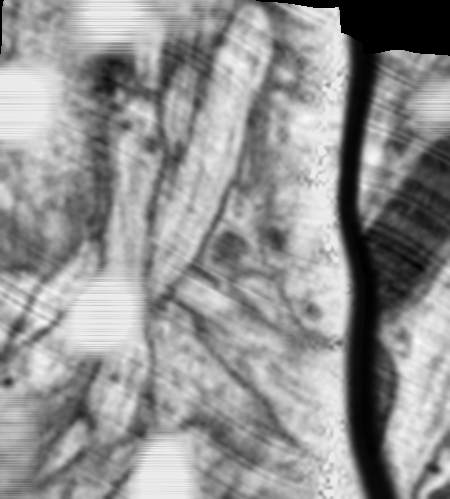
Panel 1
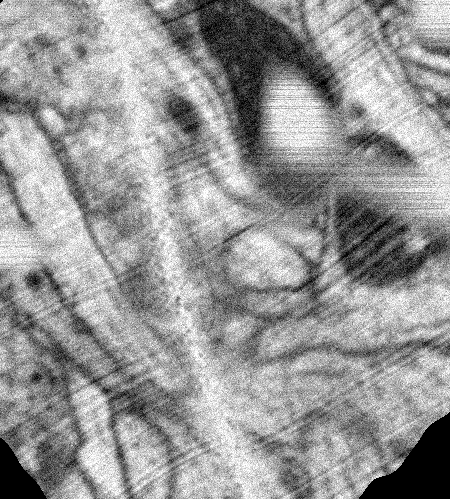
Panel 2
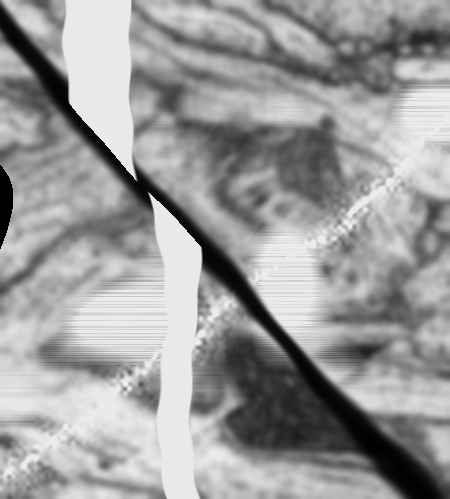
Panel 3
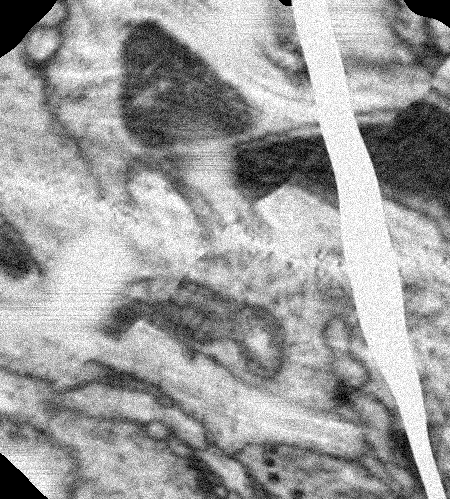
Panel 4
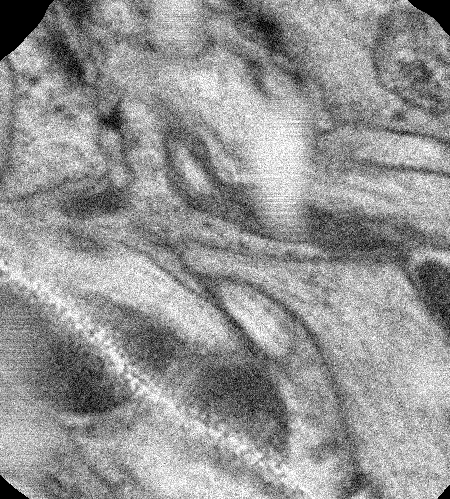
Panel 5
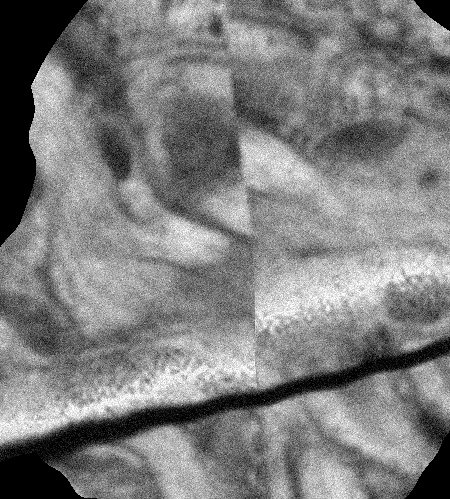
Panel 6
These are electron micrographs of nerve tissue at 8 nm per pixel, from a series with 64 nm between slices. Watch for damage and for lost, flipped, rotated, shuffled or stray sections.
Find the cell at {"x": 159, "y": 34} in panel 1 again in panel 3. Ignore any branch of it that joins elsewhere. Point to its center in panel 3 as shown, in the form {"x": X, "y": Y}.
{"x": 406, "y": 69}

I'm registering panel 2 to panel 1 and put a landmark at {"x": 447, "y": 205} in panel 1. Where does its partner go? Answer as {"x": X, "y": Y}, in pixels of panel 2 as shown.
{"x": 269, "y": 38}

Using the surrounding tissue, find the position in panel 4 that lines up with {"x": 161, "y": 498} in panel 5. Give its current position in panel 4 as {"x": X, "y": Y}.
{"x": 261, "y": 55}

